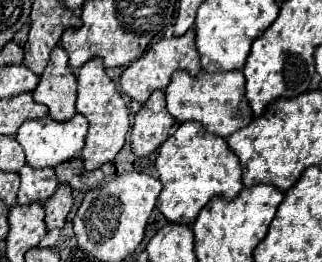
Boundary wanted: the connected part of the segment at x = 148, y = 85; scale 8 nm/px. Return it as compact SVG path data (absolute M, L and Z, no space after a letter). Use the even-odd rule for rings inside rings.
M190 29L188 33L184 33L182 37L162 39L162 41L158 41L156 45L152 45L152 47L144 53L144 57L136 59L134 63L130 63L130 65L124 69L124 73L122 73L122 77L120 77L120 85L122 85L122 91L124 91L130 99L134 99L134 101L138 101L138 103L146 103L148 97L150 97L156 89L164 91L164 89L168 87L172 73L178 71L178 69L184 69L184 71L188 71L190 75L198 75L198 73L200 73L200 55L198 55L198 49L196 49L196 35L194 35L192 29Z

